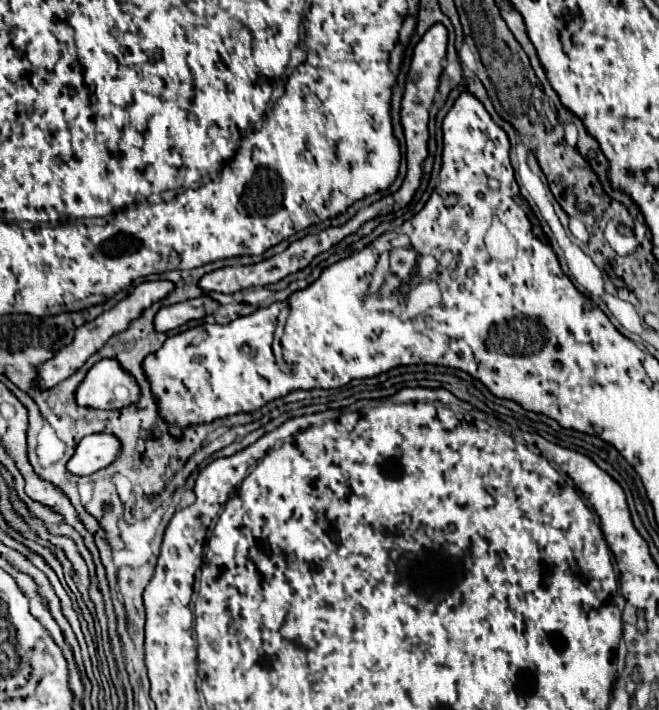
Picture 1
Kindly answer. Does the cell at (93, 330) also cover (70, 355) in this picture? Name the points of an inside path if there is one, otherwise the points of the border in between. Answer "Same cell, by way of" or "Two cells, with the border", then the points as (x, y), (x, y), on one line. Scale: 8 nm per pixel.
Same cell, by way of (82, 340)

